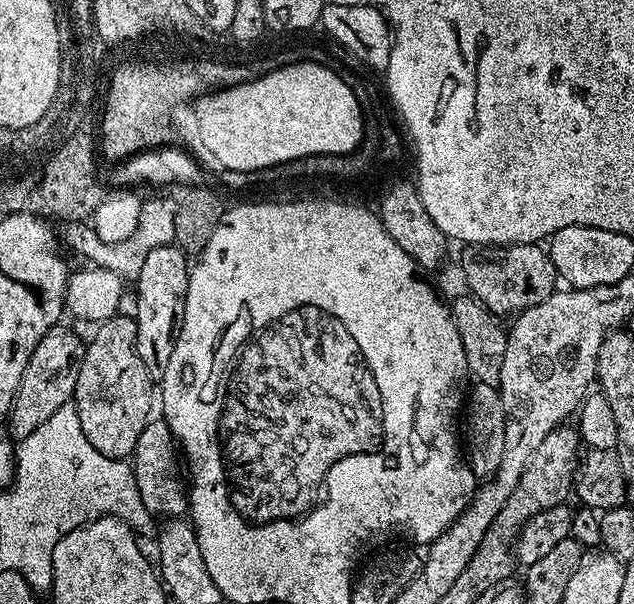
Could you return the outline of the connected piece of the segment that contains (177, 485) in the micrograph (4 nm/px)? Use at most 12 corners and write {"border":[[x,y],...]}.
{"border":[[150,419],[131,463],[143,506],[157,518],[190,511],[179,445]]}

